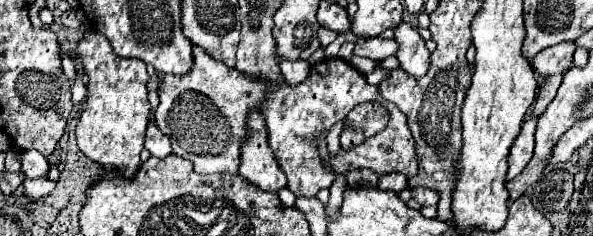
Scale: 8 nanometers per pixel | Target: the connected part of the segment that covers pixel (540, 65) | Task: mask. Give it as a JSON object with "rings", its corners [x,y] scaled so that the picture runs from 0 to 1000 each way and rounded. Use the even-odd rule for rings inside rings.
{"rings":[[[949,178],[949,186],[929,195],[929,203],[916,212],[916,220],[909,220],[902,237],[902,254],[895,263],[895,280],[912,322],[949,314],[966,271],[966,220],[970,220],[970,178]]]}

